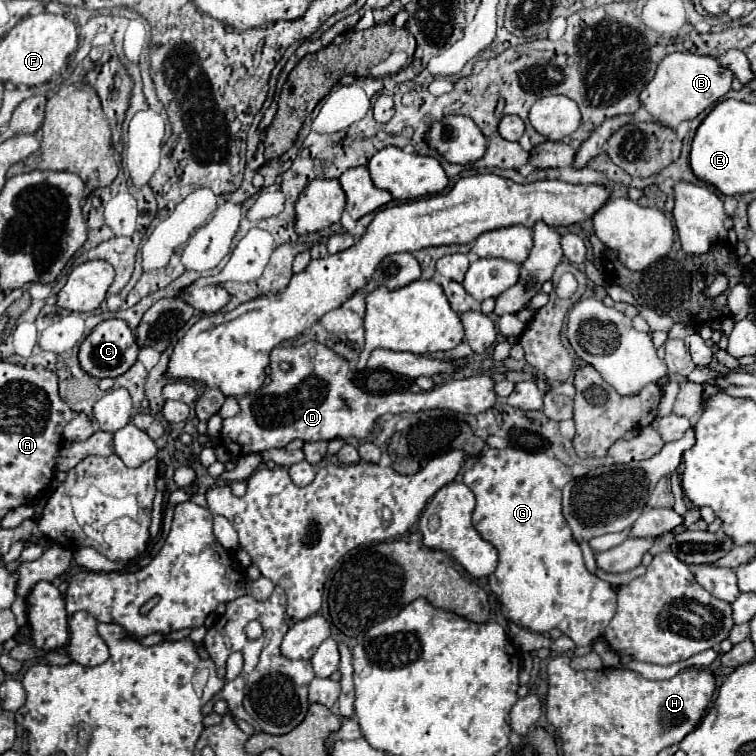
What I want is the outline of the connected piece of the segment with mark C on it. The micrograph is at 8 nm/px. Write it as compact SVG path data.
M113 318L113 320L103 320L101 324L97 324L95 330L85 338L79 350L79 362L81 362L81 368L95 378L107 378L107 376L117 378L125 374L129 366L133 366L133 362L137 360L137 352L139 352L139 346L135 342L133 330L123 320Z

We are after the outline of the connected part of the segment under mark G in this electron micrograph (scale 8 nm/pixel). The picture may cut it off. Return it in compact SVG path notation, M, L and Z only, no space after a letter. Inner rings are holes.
M485 448L475 466L465 472L463 482L477 498L473 526L485 540L493 542L499 552L499 564L489 576L489 588L501 600L503 616L531 632L549 632L559 628L575 642L575 646L589 646L605 632L605 626L609 626L615 614L617 594L607 582L585 570L581 546L573 540L571 530L565 526L565 518L561 514L561 490L571 478L569 466L553 456L545 456L543 452L533 454L519 448Z

